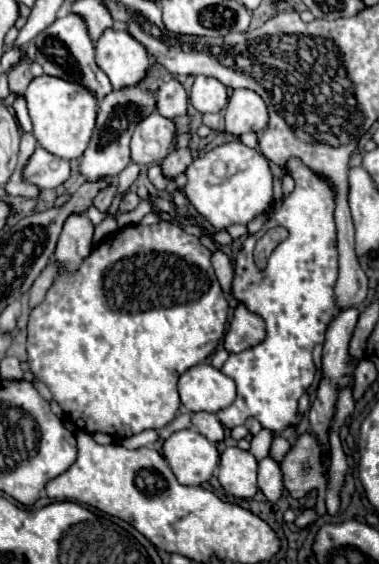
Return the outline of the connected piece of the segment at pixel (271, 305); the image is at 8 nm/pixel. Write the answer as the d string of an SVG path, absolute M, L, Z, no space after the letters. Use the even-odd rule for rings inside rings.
M288 160L284 174L294 178L296 182L294 192L282 200L282 204L274 210L270 220L262 226L262 230L256 236L248 236L244 240L234 266L232 294L240 304L246 304L250 312L258 312L258 316L262 316L262 320L266 322L266 338L262 344L250 350L244 350L240 354L230 354L230 358L222 366L222 372L230 376L238 388L236 400L228 408L218 412L218 418L224 428L234 428L244 424L248 416L258 418L260 424L264 428L270 428L272 432L282 432L286 426L300 422L300 416L296 416L298 400L310 388L316 374L312 350L316 344L324 342L326 324L330 324L336 312L334 284L338 280L338 250L336 250L336 228L334 228L334 192L330 192L330 184L326 184L326 180L322 180L322 176L318 176L316 172L310 172L310 168L302 164L302 160ZM274 226L286 226L290 236L274 248L274 252L268 258L266 270L258 272L252 260L254 244L266 230Z

